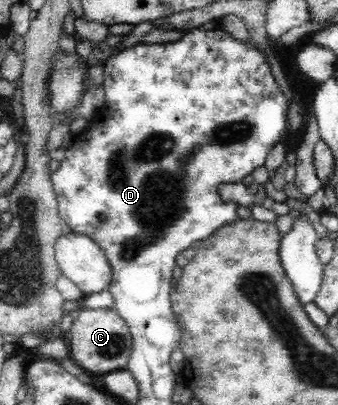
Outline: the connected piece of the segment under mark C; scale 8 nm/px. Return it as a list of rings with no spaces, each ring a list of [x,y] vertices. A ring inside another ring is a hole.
[[[113,308],[80,310],[70,328],[72,332],[68,355],[83,370],[107,374],[127,367],[133,347],[133,337],[127,322]]]

